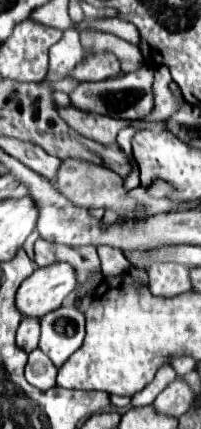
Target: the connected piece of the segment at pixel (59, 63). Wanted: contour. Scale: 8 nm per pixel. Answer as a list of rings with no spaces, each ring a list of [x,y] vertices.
[[[66,30],[58,44],[50,48],[50,72],[54,76],[46,76],[48,80],[60,80],[62,72],[70,72],[70,68],[78,62],[78,56],[82,56],[82,44],[76,30]]]

